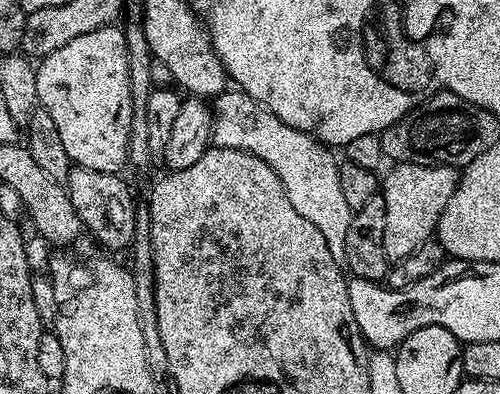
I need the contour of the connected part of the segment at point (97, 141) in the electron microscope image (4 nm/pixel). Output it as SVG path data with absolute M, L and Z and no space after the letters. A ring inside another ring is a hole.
M116 24L103 26L94 32L86 32L86 36L77 36L75 40L70 40L70 44L62 44L58 52L50 52L50 56L36 66L36 83L39 105L54 120L59 139L71 161L78 166L94 168L98 174L119 175L120 169L128 162L132 114L130 72L123 29Z

